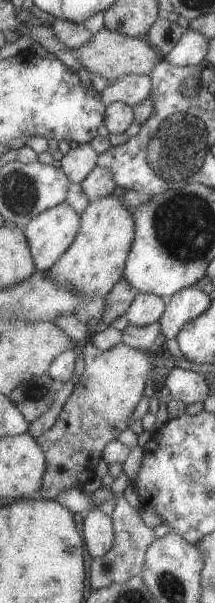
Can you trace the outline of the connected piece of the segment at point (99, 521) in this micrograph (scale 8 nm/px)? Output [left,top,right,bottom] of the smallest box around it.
[83,507,113,558]

